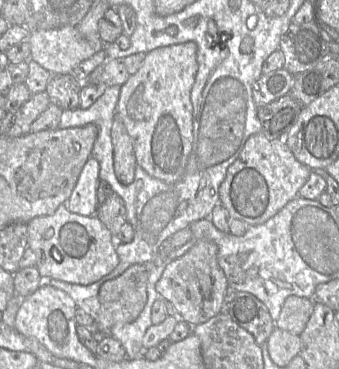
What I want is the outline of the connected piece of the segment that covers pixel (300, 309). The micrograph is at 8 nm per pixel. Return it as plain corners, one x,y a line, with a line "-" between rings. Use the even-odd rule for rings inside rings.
288,296
282,305
275,326
292,334
300,335
312,314
314,303
313,298

